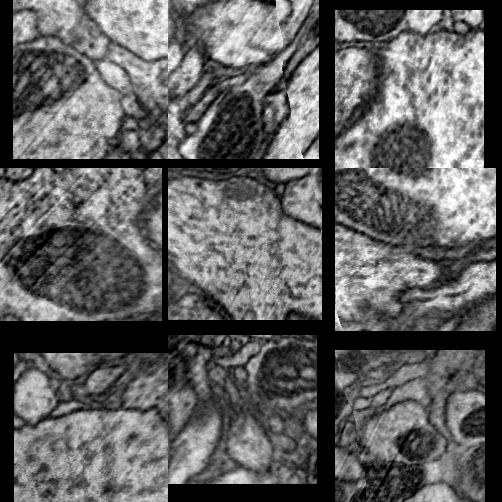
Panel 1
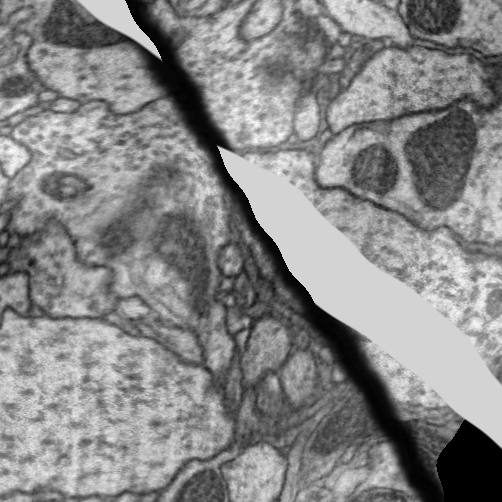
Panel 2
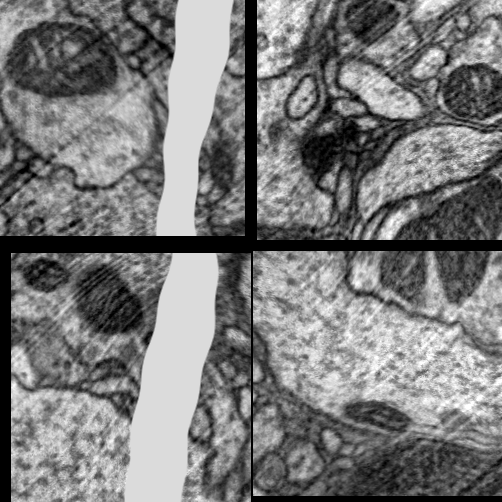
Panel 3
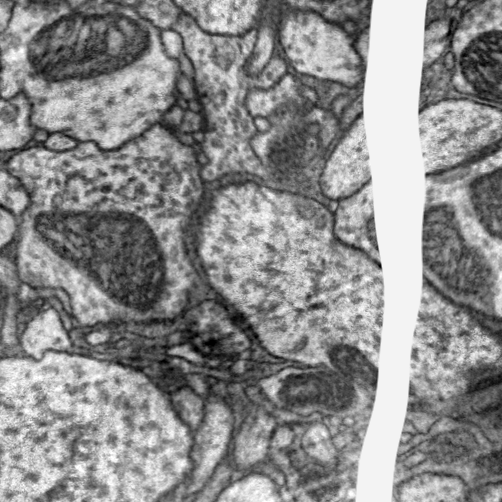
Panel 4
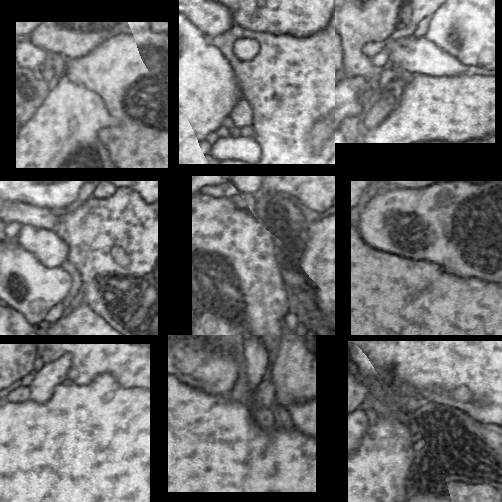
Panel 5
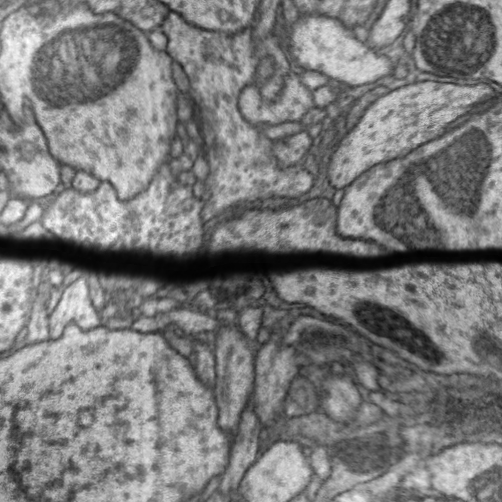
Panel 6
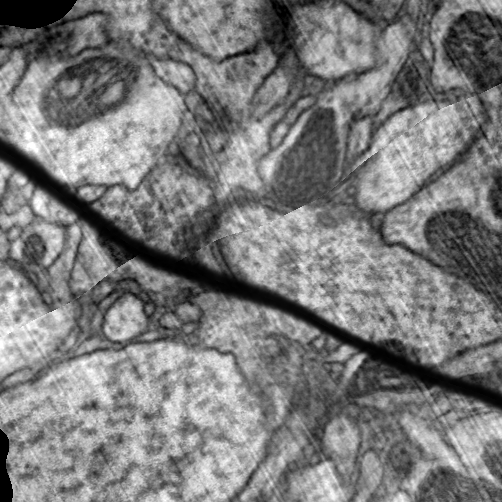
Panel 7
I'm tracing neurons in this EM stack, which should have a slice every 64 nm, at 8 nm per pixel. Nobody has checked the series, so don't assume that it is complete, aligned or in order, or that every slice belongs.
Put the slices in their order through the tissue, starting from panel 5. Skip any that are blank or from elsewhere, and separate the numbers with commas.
5, 2, 3, 6, 4, 1, 7

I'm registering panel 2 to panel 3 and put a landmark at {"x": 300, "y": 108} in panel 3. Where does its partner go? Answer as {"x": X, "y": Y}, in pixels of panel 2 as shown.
{"x": 253, "y": 33}

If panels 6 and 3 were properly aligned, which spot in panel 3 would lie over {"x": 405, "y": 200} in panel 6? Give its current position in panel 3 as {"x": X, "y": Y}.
{"x": 411, "y": 261}

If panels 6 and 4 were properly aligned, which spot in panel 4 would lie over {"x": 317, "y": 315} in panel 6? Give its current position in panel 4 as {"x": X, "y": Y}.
{"x": 306, "y": 367}

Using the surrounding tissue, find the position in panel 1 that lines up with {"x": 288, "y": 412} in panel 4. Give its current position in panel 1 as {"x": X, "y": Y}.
{"x": 277, "y": 395}

